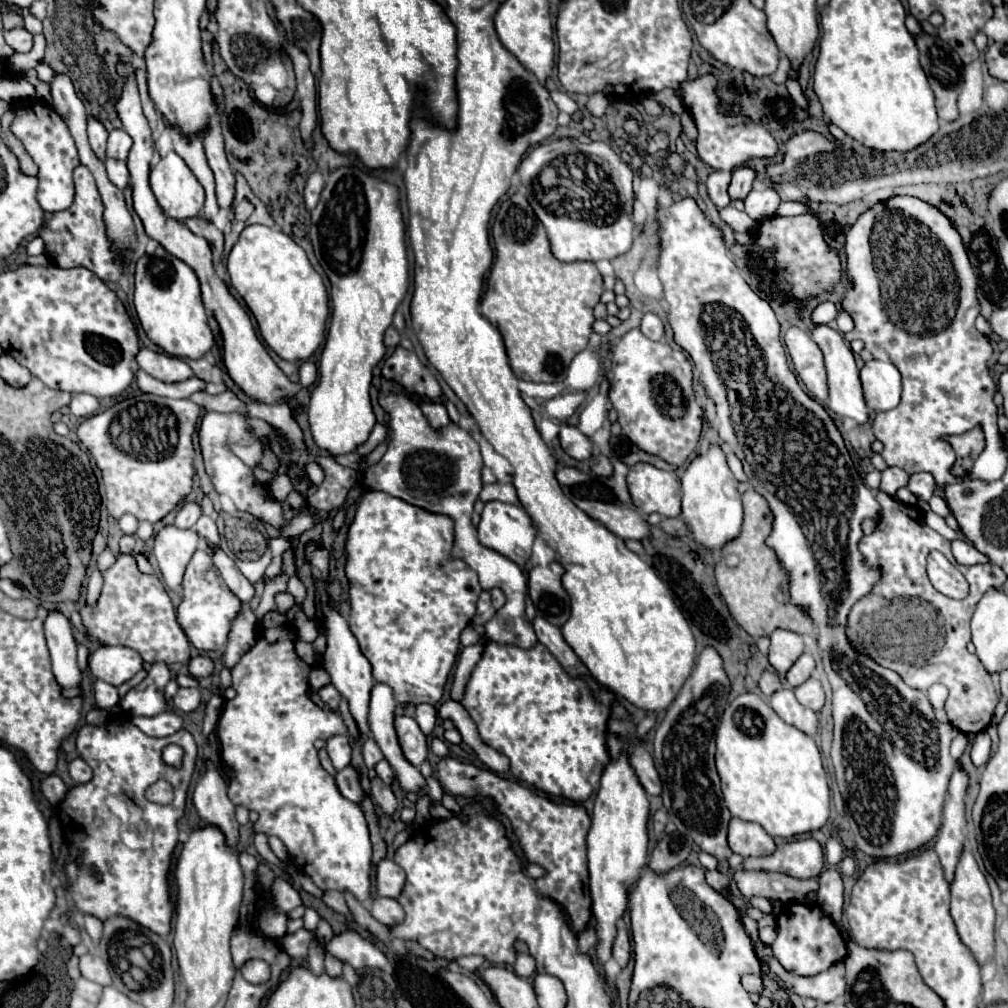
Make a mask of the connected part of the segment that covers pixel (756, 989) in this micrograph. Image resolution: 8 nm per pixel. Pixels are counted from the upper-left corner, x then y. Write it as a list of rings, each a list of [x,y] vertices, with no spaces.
[[[745,975],[743,979],[741,979],[741,983],[743,983],[743,987],[749,991],[749,993],[761,993],[763,991],[763,981],[761,981],[761,977],[755,977],[755,975]]]

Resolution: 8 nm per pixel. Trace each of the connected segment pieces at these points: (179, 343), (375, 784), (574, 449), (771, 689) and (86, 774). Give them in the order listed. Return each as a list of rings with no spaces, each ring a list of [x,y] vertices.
[[[157,247],[153,257],[143,255],[137,261],[133,301],[143,331],[167,355],[201,359],[215,345],[195,271],[181,259],[167,253],[163,247]]]
[[[379,777],[371,779],[371,797],[373,797],[375,805],[381,807],[381,811],[383,811],[385,815],[393,815],[393,813],[395,813],[395,809],[397,809],[397,799],[395,799],[393,791],[391,791],[385,783],[381,783]]]
[[[563,423],[559,439],[561,439],[563,451],[569,457],[573,457],[577,461],[589,461],[591,459],[591,455],[593,455],[593,443],[577,427],[571,427],[571,425]]]
[[[763,673],[761,675],[761,679],[759,679],[759,689],[763,691],[763,695],[771,695],[771,693],[775,693],[777,689],[781,689],[783,685],[781,685],[781,681],[779,681],[779,677],[777,677],[777,673]]]
[[[77,757],[69,763],[69,775],[75,783],[87,783],[91,779],[91,767],[81,757]]]

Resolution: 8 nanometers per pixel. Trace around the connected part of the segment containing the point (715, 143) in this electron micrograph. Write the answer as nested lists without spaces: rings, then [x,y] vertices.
[[[705,75],[705,77],[697,77],[695,81],[685,81],[679,87],[679,95],[685,103],[685,107],[691,111],[691,115],[695,117],[695,125],[699,129],[697,135],[697,153],[699,157],[715,167],[715,169],[725,169],[725,171],[733,171],[739,165],[745,165],[749,159],[753,157],[775,157],[777,155],[777,143],[775,139],[759,125],[755,123],[745,123],[745,117],[739,115],[739,109],[733,107],[733,117],[719,113],[717,109],[717,79],[713,75]]]

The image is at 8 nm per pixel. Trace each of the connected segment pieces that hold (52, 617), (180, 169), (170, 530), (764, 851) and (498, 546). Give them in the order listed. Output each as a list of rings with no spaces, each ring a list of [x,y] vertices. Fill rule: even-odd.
[[[49,611],[45,623],[45,639],[53,661],[53,673],[63,687],[65,697],[75,697],[81,693],[81,671],[77,667],[77,647],[71,631],[69,619],[59,611]]]
[[[171,151],[151,169],[151,189],[165,215],[175,221],[197,217],[205,203],[205,193],[185,161]]]
[[[173,525],[161,529],[155,535],[153,553],[159,561],[159,569],[163,573],[165,585],[181,593],[181,579],[185,575],[185,567],[193,557],[193,551],[199,547],[199,535],[193,529],[177,529]]]
[[[731,819],[729,823],[729,847],[733,853],[745,857],[765,857],[773,855],[777,849],[775,841],[757,823],[747,823],[741,819]]]
[[[501,501],[485,503],[485,509],[481,513],[481,523],[477,527],[477,533],[479,533],[481,545],[485,545],[485,547],[505,555],[507,559],[511,559],[519,567],[523,567],[529,561],[531,547],[533,547],[533,541],[537,537],[537,529],[533,527],[531,517],[521,507],[507,505],[507,503],[501,503]]]

